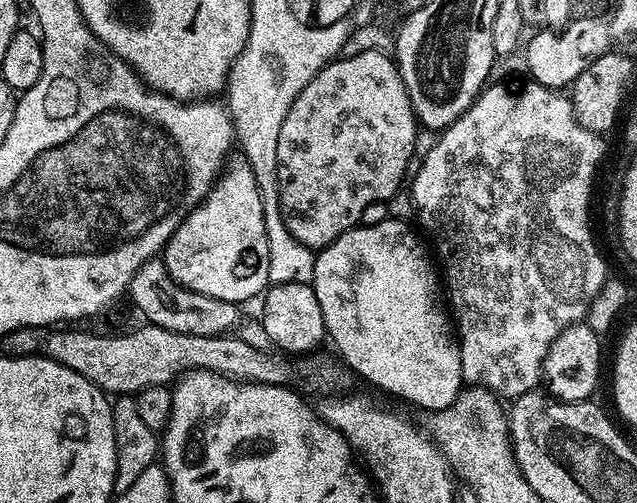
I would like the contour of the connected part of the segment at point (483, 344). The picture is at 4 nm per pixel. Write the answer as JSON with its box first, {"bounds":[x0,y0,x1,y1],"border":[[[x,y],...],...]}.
{"bounds":[408,78,608,398],"border":[[[533,78],[525,79],[510,80],[507,84],[491,83],[483,88],[474,99],[473,106],[463,116],[447,128],[441,129],[432,150],[429,150],[424,164],[420,167],[420,172],[412,179],[411,188],[408,188],[413,215],[418,218],[417,227],[430,235],[429,243],[444,281],[444,296],[456,325],[463,381],[475,388],[486,388],[499,398],[522,396],[525,392],[533,392],[539,387],[542,380],[542,363],[552,342],[556,342],[558,335],[568,326],[585,321],[586,312],[592,306],[592,298],[600,294],[608,279],[606,260],[598,253],[598,244],[594,241],[593,230],[590,229],[590,195],[594,192],[594,186],[596,192],[596,177],[603,167],[602,155],[606,152],[606,144],[602,140],[605,139],[599,133],[580,126],[569,95],[546,88]]]}

